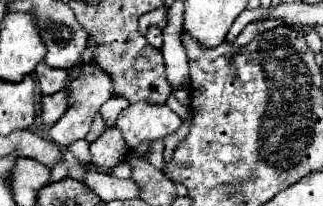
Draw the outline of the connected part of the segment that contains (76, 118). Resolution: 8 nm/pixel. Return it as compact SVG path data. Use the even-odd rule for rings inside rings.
M94 61L94 65L84 65L80 69L80 75L70 83L68 87L68 109L64 111L64 115L48 129L48 137L52 143L56 143L58 147L68 147L72 141L76 139L84 139L88 129L90 129L90 123L94 119L94 115L98 113L100 105L104 101L108 101L108 97L112 95L112 87L114 87L114 81L112 77Z

